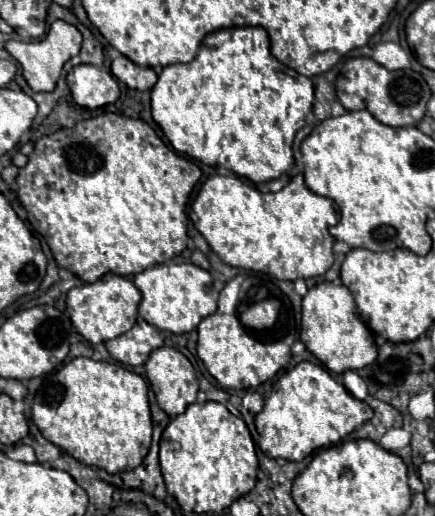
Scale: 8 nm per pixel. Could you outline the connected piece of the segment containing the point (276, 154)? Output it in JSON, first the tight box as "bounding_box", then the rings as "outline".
{"bounding_box":[152,28,314,184],"outline":[[[224,28],[210,38],[214,42],[202,42],[192,62],[172,64],[162,70],[152,88],[152,118],[176,152],[208,166],[232,170],[254,184],[274,180],[294,164],[292,140],[312,110],[314,84],[308,76],[294,72],[270,54],[270,40],[264,28]]]}

